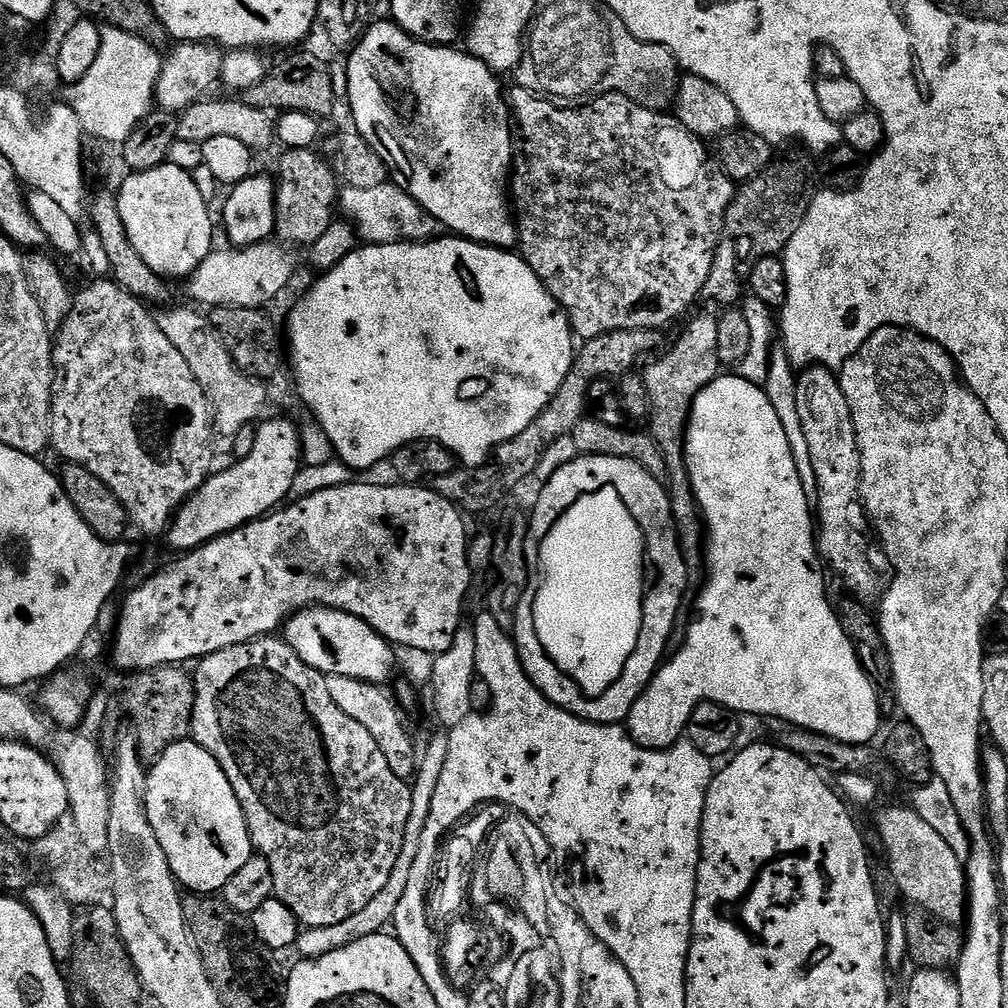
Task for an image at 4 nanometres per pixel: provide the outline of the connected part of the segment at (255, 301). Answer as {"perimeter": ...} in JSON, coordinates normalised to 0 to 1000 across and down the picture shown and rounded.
{"perimeter":[[[270,241],[250,242],[247,246],[222,244],[219,250],[211,248],[196,268],[186,275],[187,290],[195,298],[193,301],[206,302],[207,307],[262,306],[269,298],[276,297],[294,270],[294,254],[281,241]]]}

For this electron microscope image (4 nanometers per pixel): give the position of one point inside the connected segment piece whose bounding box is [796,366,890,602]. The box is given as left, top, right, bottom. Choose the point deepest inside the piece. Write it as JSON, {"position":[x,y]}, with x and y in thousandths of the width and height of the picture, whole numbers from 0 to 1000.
{"position":[837,539]}

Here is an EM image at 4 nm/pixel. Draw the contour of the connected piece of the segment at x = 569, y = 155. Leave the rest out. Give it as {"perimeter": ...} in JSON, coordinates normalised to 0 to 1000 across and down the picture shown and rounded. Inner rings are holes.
{"perimeter":[[[515,85],[506,91],[506,115],[510,120],[511,151],[510,166],[506,172],[506,198],[510,203],[510,217],[514,231],[514,250],[520,259],[535,274],[537,280],[549,296],[556,301],[563,313],[567,328],[576,338],[593,335],[598,329],[613,327],[659,327],[666,317],[671,317],[687,301],[695,297],[706,261],[710,258],[710,248],[718,233],[720,208],[726,202],[728,180],[718,172],[713,162],[702,152],[695,136],[688,134],[670,114],[662,110],[650,111],[615,91],[582,100],[578,105],[557,105],[553,100],[535,95]]]}

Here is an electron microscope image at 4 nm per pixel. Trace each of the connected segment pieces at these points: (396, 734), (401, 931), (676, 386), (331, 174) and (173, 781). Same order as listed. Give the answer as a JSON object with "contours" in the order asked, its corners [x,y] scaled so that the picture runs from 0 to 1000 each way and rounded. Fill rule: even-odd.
{"contours":[[[[326,671],[323,682],[327,685],[327,692],[335,696],[335,704],[351,716],[356,716],[367,724],[371,736],[375,736],[375,744],[379,744],[379,749],[383,751],[383,757],[387,759],[387,764],[395,768],[395,772],[408,775],[413,768],[415,757],[415,738],[409,735],[409,730],[405,727],[405,722],[401,719],[401,710],[398,699],[392,693],[389,694],[381,688],[382,684],[376,679],[368,679],[355,673],[343,673],[342,671]]],[[[423,824],[419,827],[419,834],[416,835],[415,848],[411,851],[410,861],[407,862],[406,877],[404,877],[402,886],[399,887],[398,894],[392,903],[392,911],[389,916],[391,927],[401,941],[407,947],[408,953],[411,954],[412,960],[418,966],[425,964],[425,968],[419,968],[426,980],[446,980],[447,976],[443,973],[442,964],[440,963],[438,937],[431,933],[431,927],[427,923],[427,913],[425,911],[425,879],[428,871],[432,866],[432,847],[429,843],[433,829],[437,825]]],[[[709,309],[692,311],[676,327],[675,334],[668,339],[667,345],[661,345],[646,358],[648,361],[637,369],[637,376],[639,389],[643,392],[645,418],[647,417],[645,432],[651,436],[651,440],[657,446],[657,454],[661,454],[663,493],[667,499],[671,533],[675,539],[677,554],[681,558],[683,581],[684,584],[690,585],[700,574],[700,517],[687,485],[679,438],[683,432],[683,412],[687,410],[688,399],[692,395],[694,388],[716,369],[712,355],[711,311]]],[[[288,147],[281,153],[283,155],[278,159],[278,175],[274,184],[273,233],[286,244],[309,244],[331,221],[339,183],[334,168],[330,164],[328,167],[313,149]]],[[[189,732],[179,734],[173,740],[166,742],[150,759],[149,765],[147,766],[147,779],[145,780],[145,808],[149,812],[149,819],[153,819],[153,827],[157,827],[157,835],[161,835],[161,843],[165,843],[165,855],[169,855],[169,863],[172,869],[175,870],[176,874],[178,874],[188,886],[217,886],[224,879],[224,875],[228,875],[228,871],[232,871],[233,865],[239,859],[244,859],[246,852],[252,848],[250,832],[246,829],[246,817],[242,813],[242,805],[236,796],[236,792],[232,788],[232,784],[228,780],[228,776],[224,772],[224,768],[220,764],[220,760],[216,760],[216,756],[211,750],[202,743],[200,739],[194,737],[194,735]]]]}

